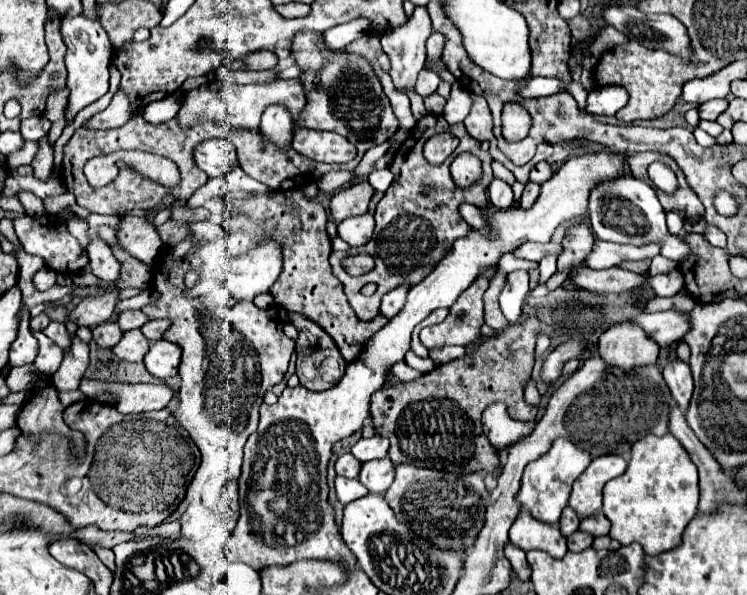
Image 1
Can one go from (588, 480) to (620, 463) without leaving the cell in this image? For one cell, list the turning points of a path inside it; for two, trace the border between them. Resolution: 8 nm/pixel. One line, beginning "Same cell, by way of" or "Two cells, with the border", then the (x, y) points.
Same cell, by way of (604, 476)

